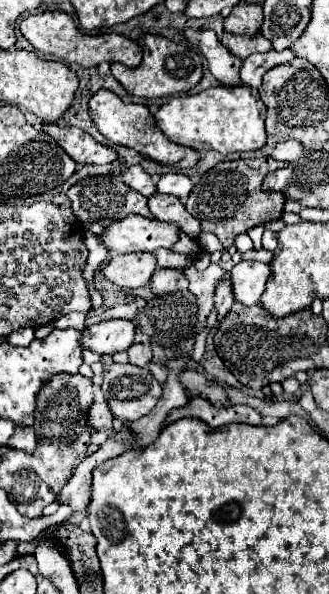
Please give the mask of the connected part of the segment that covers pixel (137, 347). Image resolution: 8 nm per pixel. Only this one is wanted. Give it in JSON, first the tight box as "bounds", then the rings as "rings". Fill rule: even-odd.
{"bounds":[127,344,153,366],"rings":[[[133,344],[127,350],[127,353],[129,362],[135,366],[147,366],[153,358],[152,349],[149,344]],[[145,350],[147,350],[147,354],[145,354]]]}

